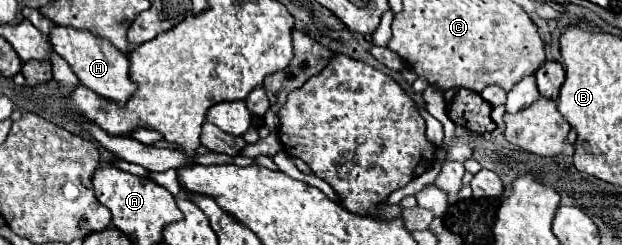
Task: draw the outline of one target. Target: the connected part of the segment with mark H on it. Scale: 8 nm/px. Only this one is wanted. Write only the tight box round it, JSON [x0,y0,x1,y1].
[48,26,136,106]

